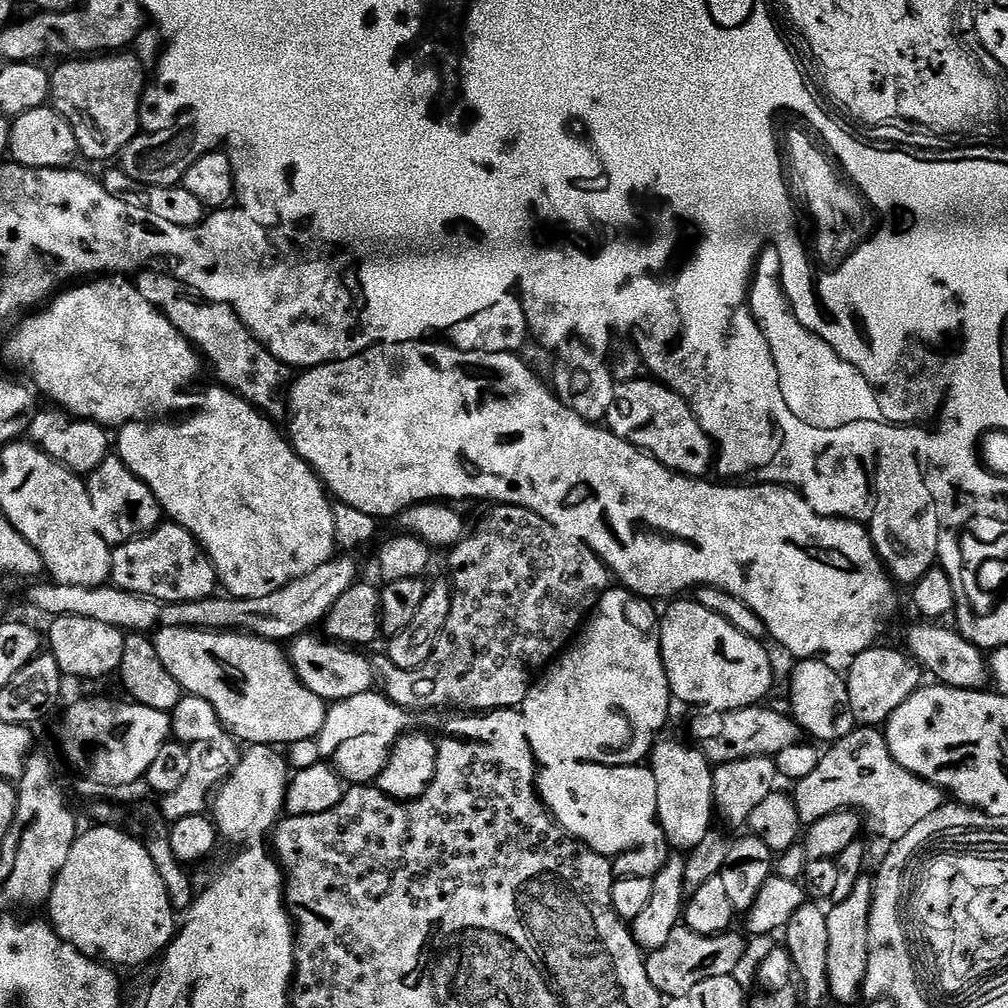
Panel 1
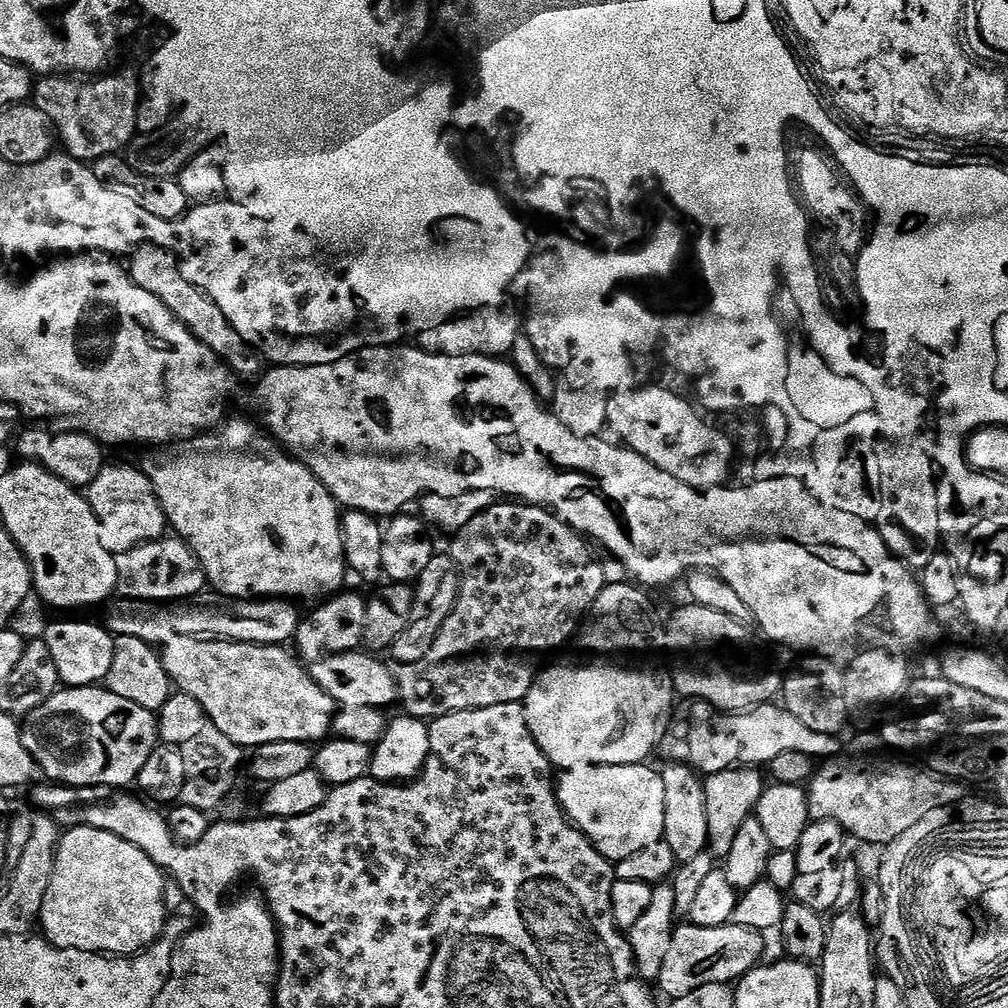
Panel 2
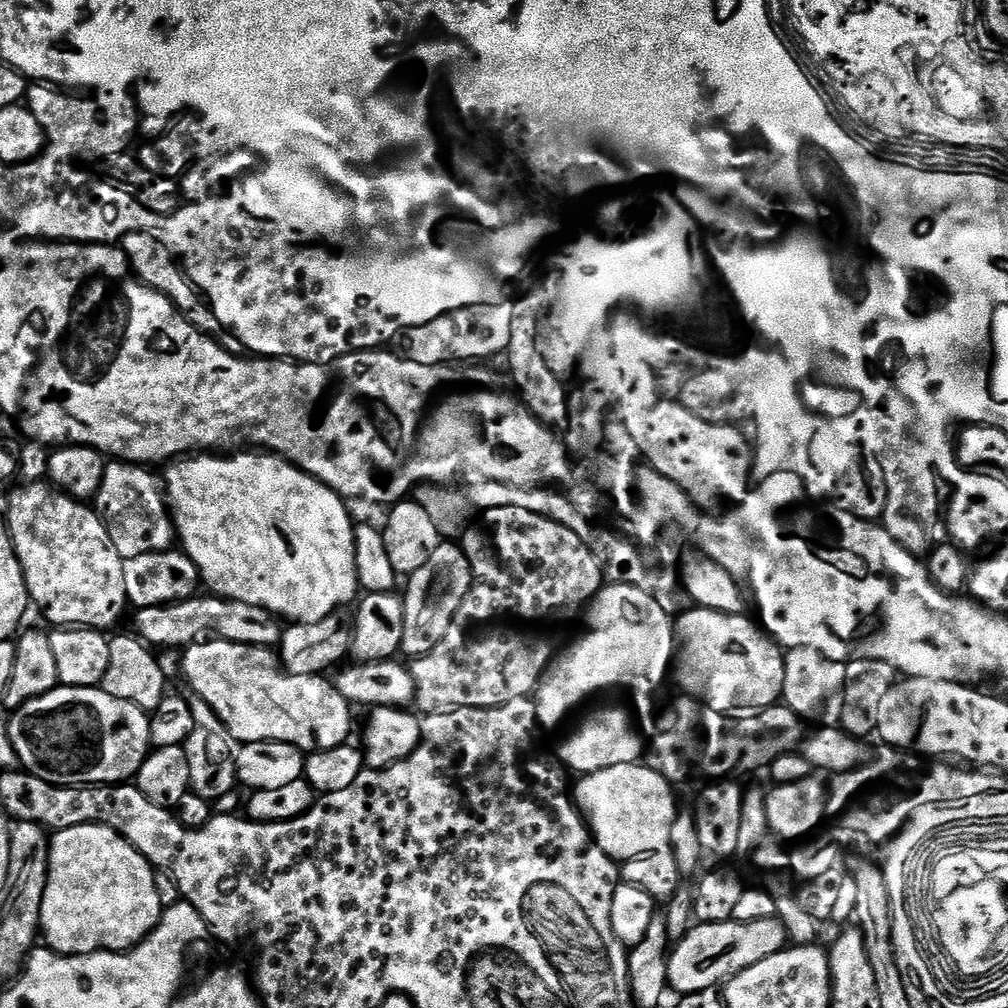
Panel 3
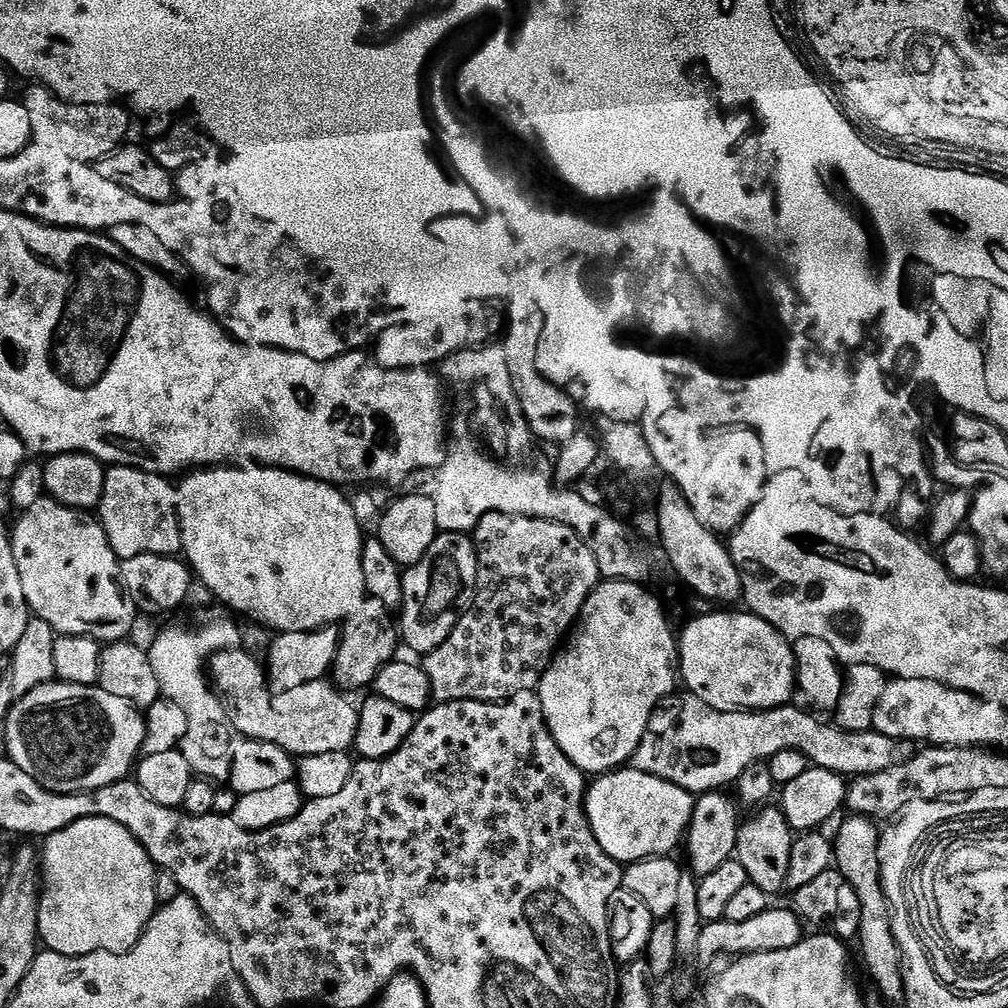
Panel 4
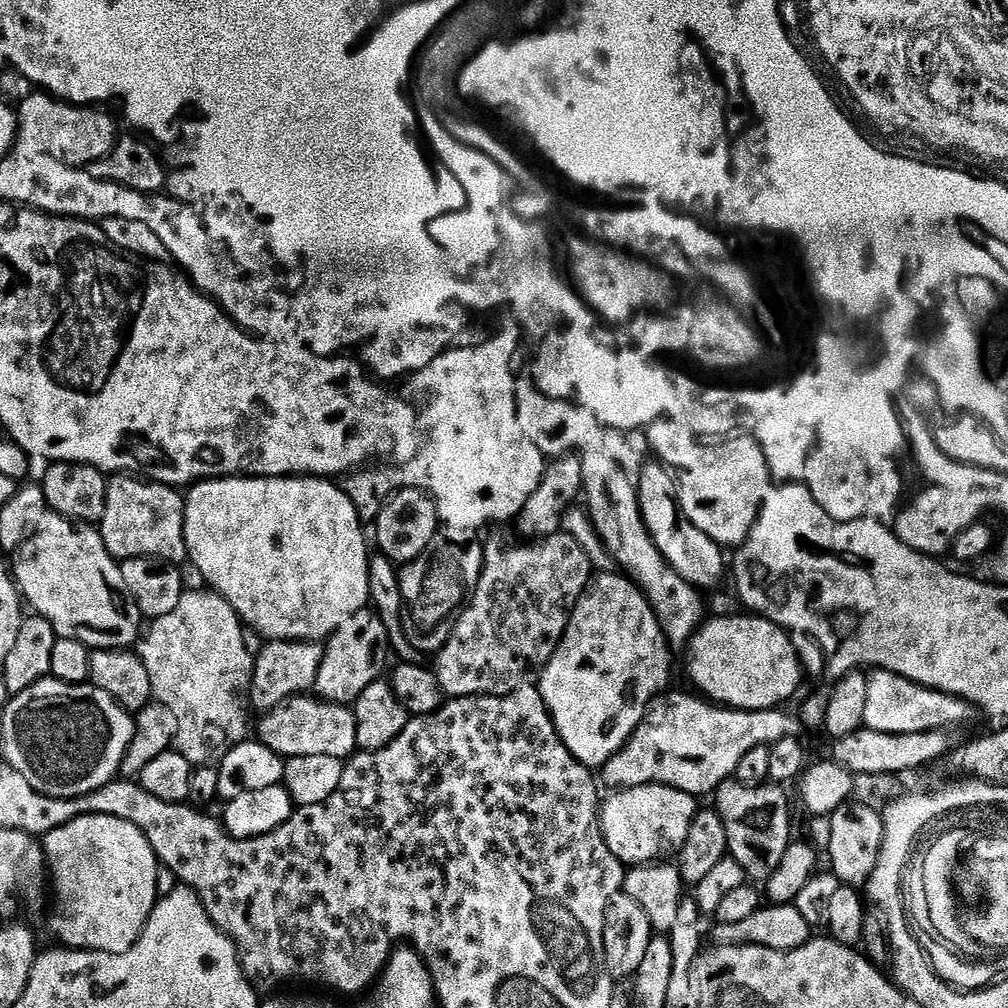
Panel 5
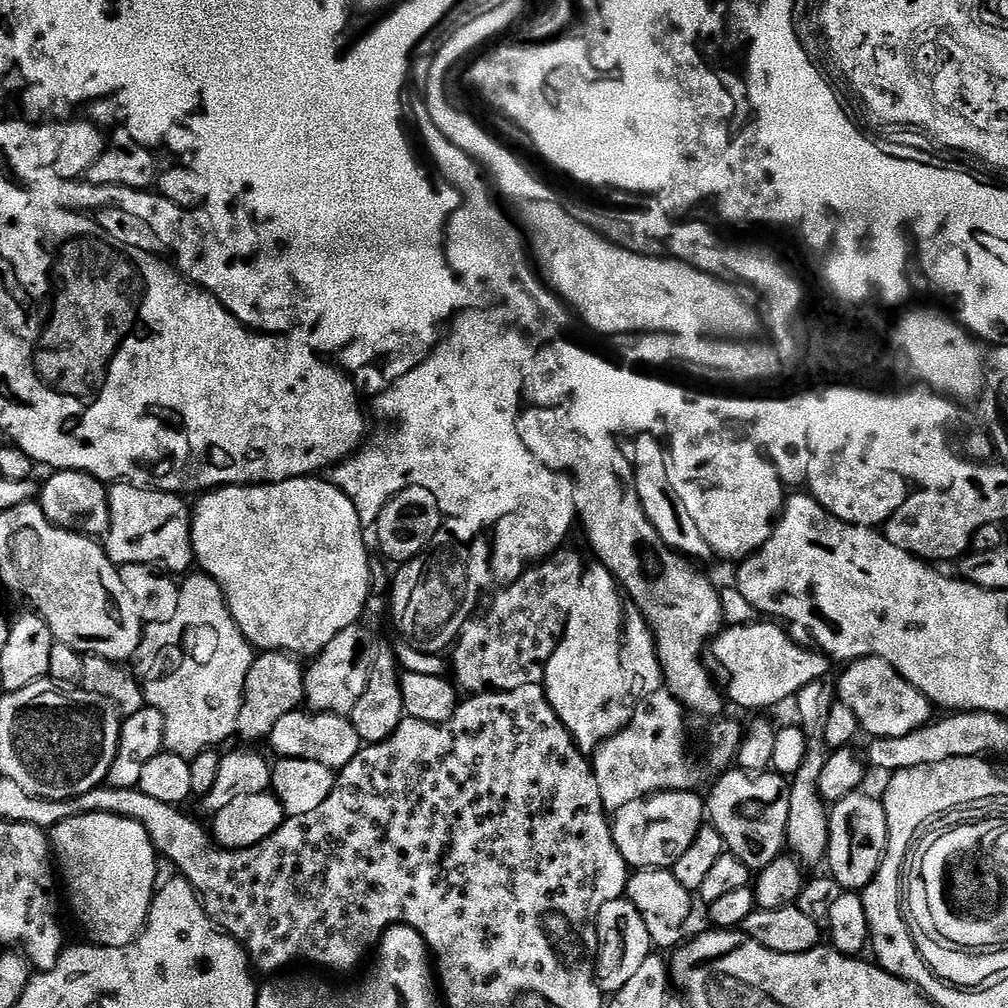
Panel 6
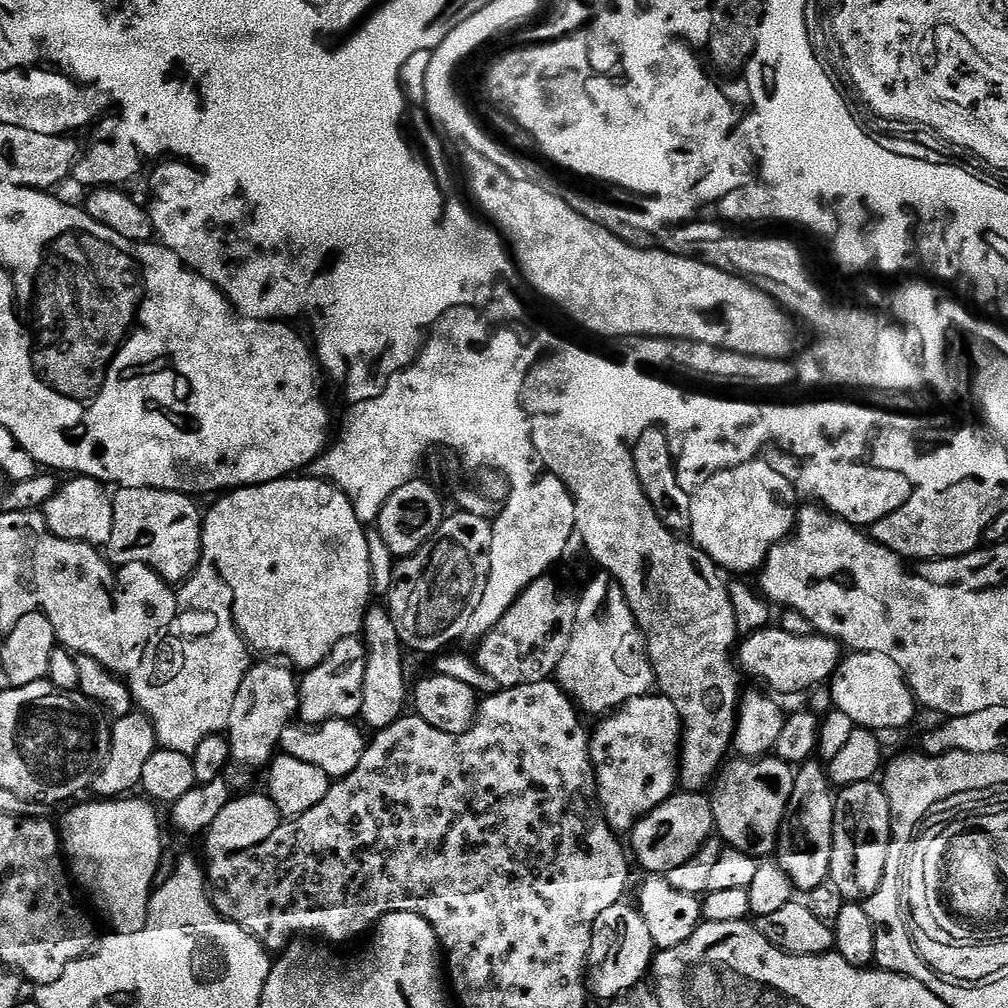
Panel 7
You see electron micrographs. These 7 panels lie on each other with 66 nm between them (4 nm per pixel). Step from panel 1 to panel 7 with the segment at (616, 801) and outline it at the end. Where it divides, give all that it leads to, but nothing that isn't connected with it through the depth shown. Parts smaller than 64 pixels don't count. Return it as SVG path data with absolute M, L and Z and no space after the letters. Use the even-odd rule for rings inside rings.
M680 790L635 824L630 833L630 852L635 863L637 860L645 868L645 873L667 874L674 870L674 866L690 862L690 858L698 854L698 850L709 840L713 832L711 799L700 792Z

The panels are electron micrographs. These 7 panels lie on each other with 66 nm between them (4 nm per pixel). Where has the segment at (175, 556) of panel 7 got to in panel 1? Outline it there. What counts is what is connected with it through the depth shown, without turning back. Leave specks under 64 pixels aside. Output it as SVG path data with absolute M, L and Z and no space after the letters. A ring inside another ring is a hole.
M110 454L100 466L87 477L90 506L94 506L94 522L98 534L110 546L125 544L134 538L153 532L162 523L158 498L121 462L119 455Z

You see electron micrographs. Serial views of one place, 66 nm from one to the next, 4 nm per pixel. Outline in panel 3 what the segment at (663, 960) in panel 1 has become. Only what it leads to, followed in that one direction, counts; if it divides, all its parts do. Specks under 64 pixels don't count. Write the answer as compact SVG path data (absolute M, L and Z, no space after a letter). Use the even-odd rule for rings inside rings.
M762 918L758 922L738 922L730 919L717 924L697 923L689 928L688 933L682 939L675 941L668 957L668 986L674 993L691 994L693 992L706 992L723 985L732 977L762 962L762 958L770 958L770 954L778 954L789 947L788 931L784 923L777 918Z

